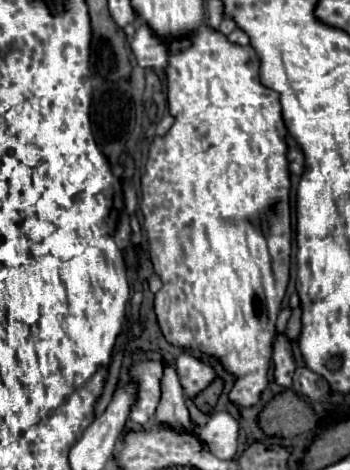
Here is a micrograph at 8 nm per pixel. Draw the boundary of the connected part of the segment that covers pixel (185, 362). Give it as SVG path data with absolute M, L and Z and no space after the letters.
M185 352L177 358L177 374L187 396L199 394L215 378L215 370L209 364Z

